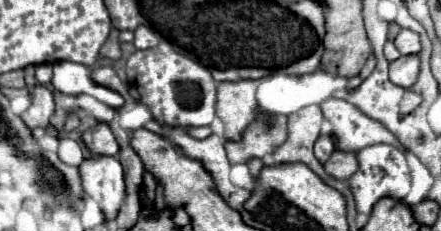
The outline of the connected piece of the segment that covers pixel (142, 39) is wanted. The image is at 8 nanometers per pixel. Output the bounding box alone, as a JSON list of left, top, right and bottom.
[135,25,159,49]

